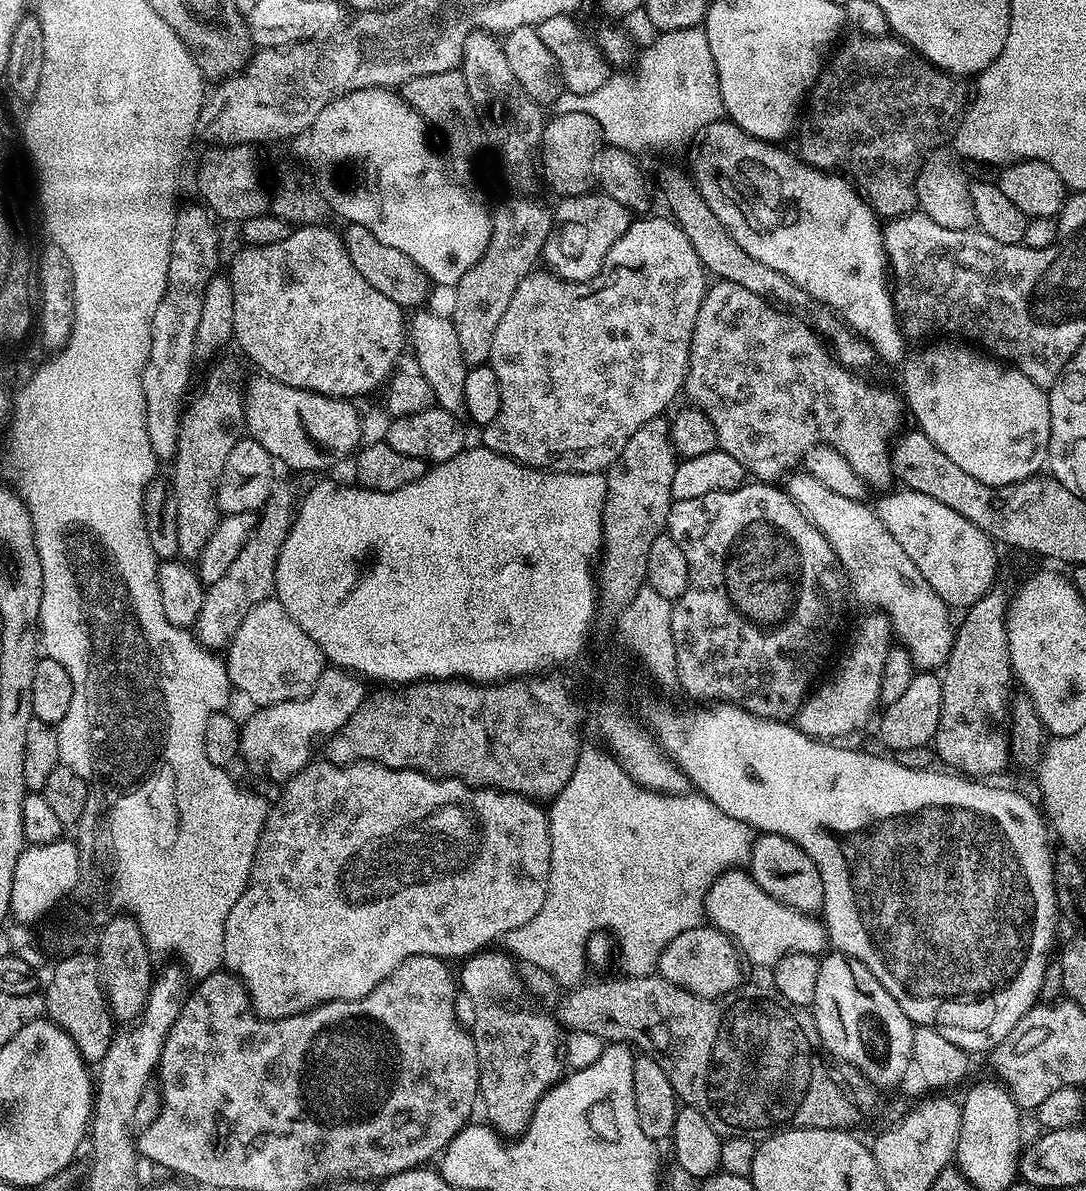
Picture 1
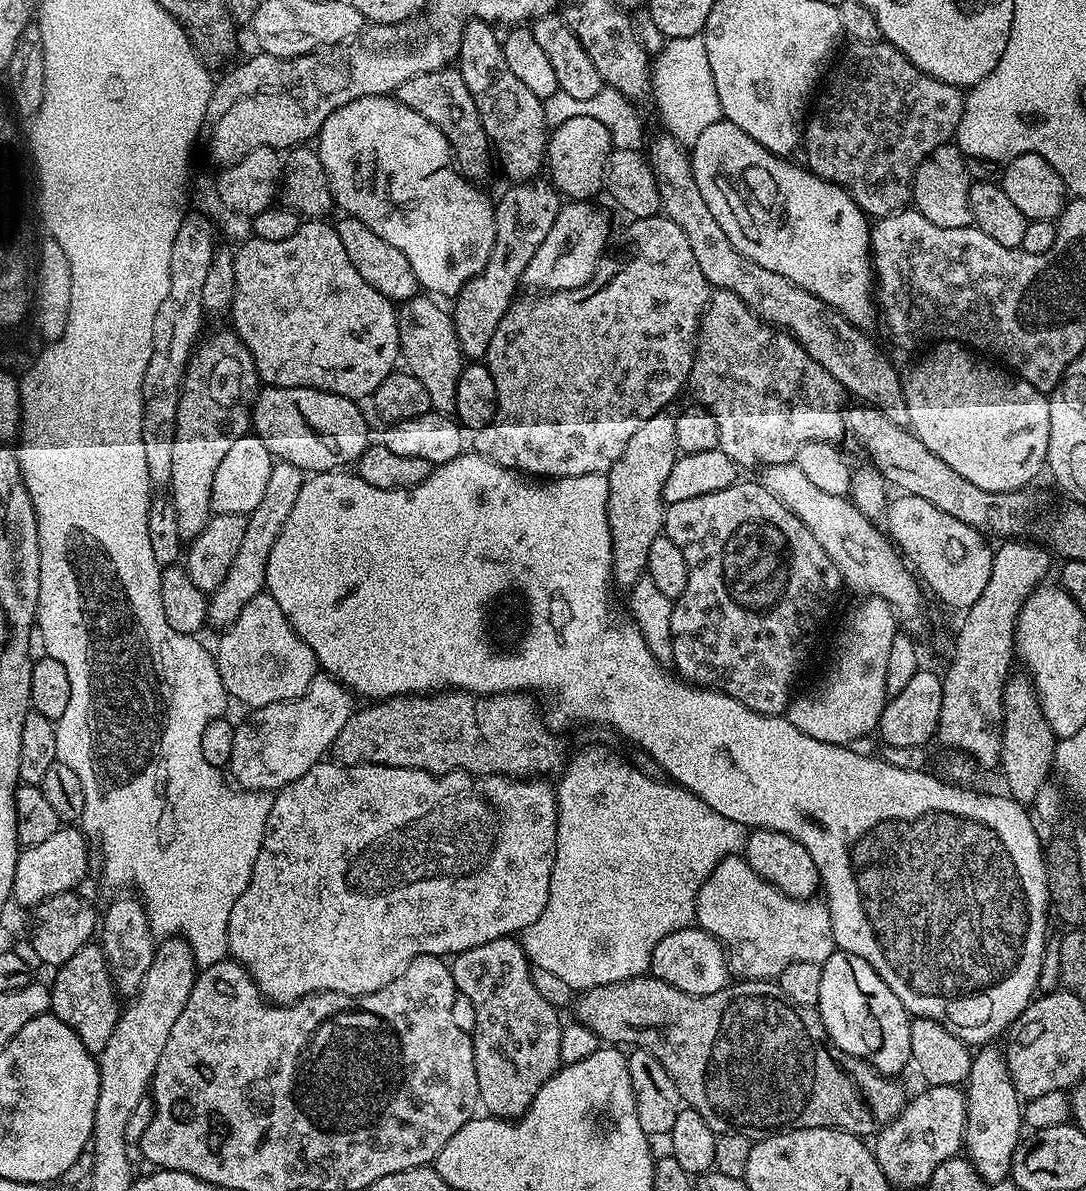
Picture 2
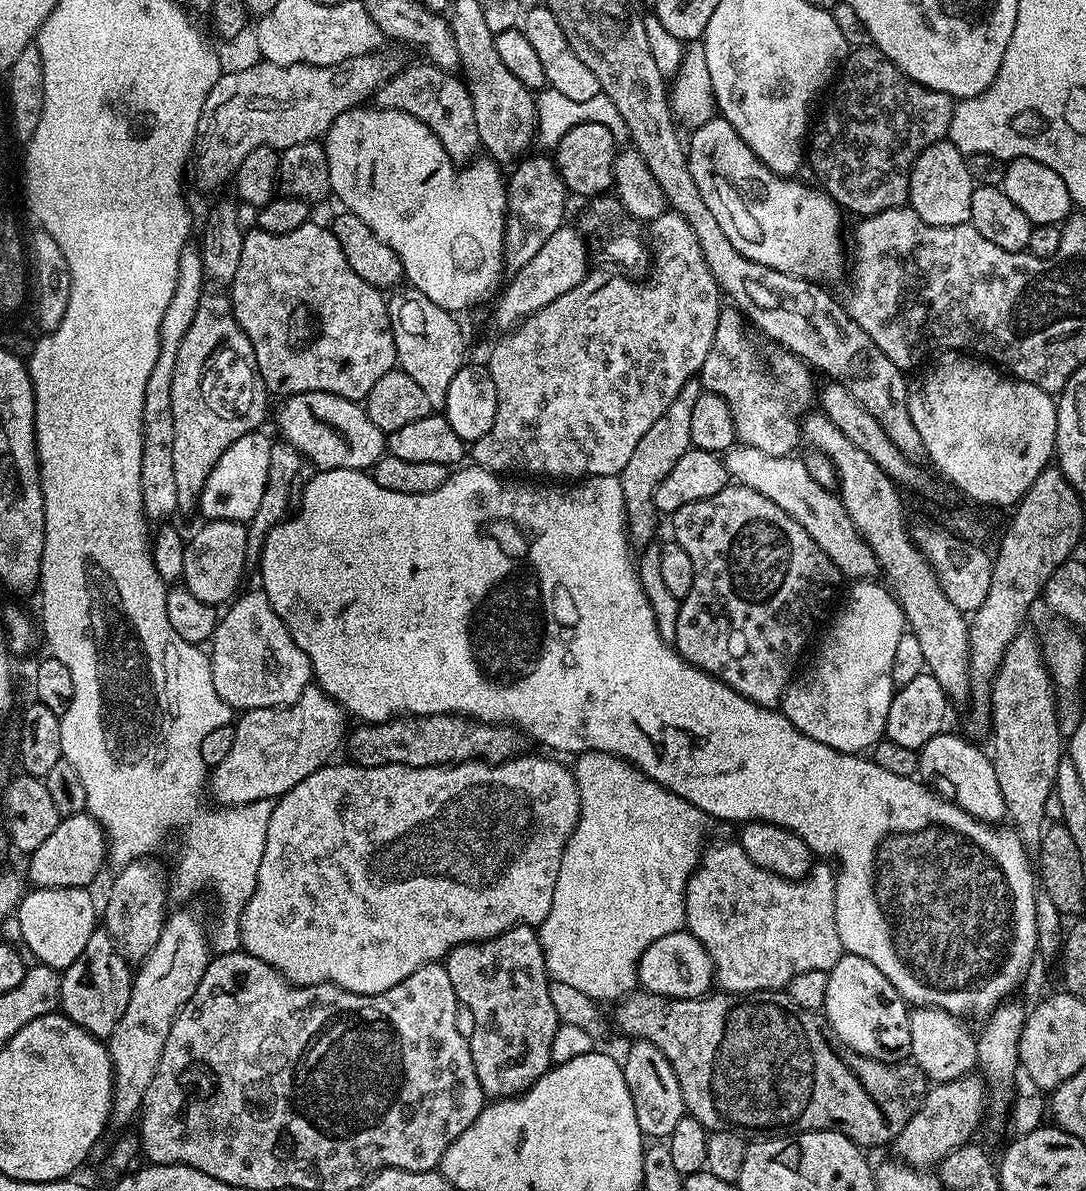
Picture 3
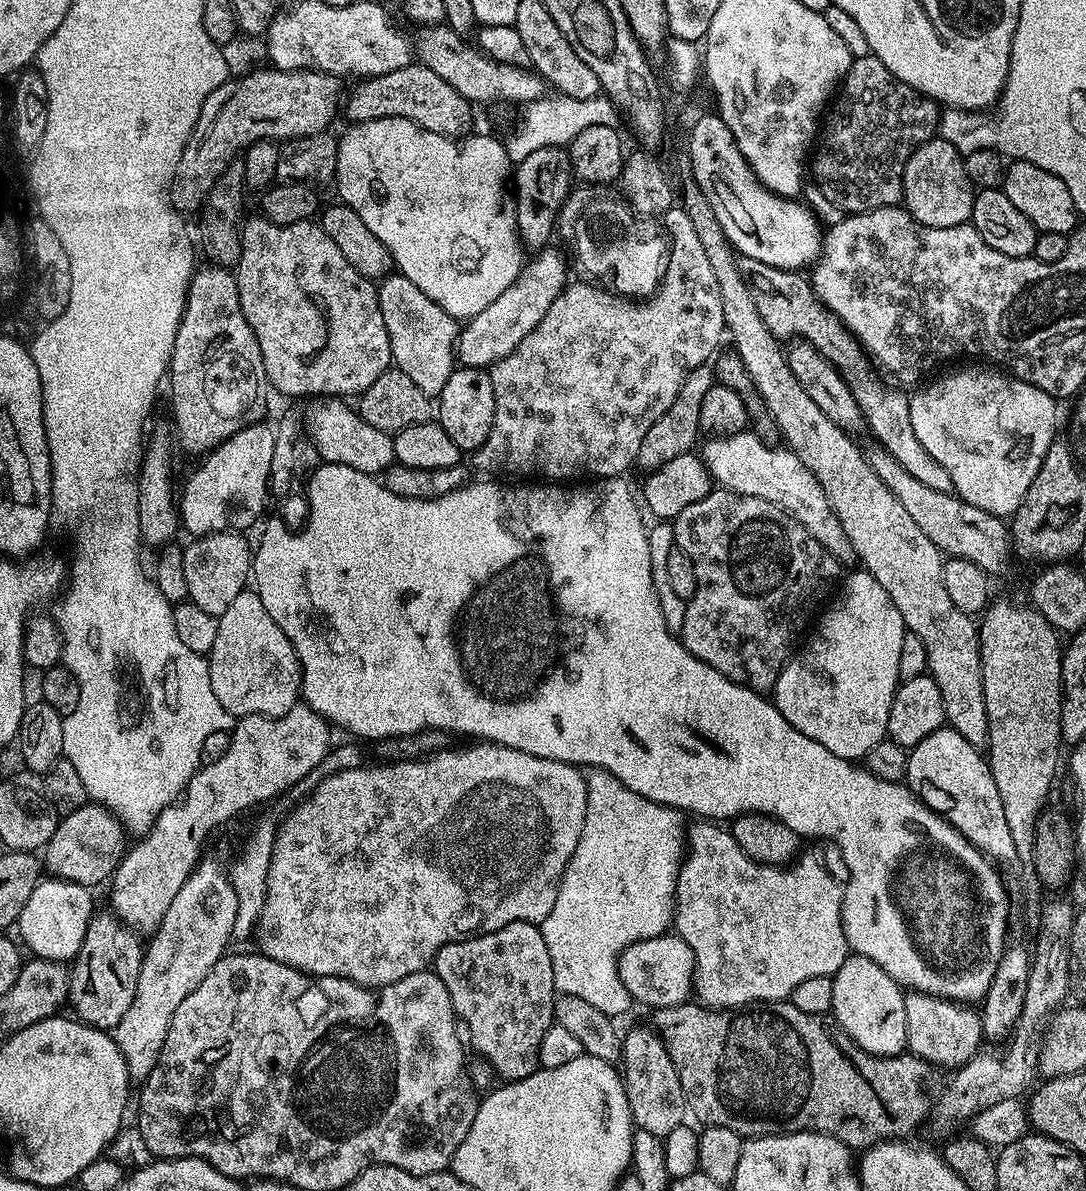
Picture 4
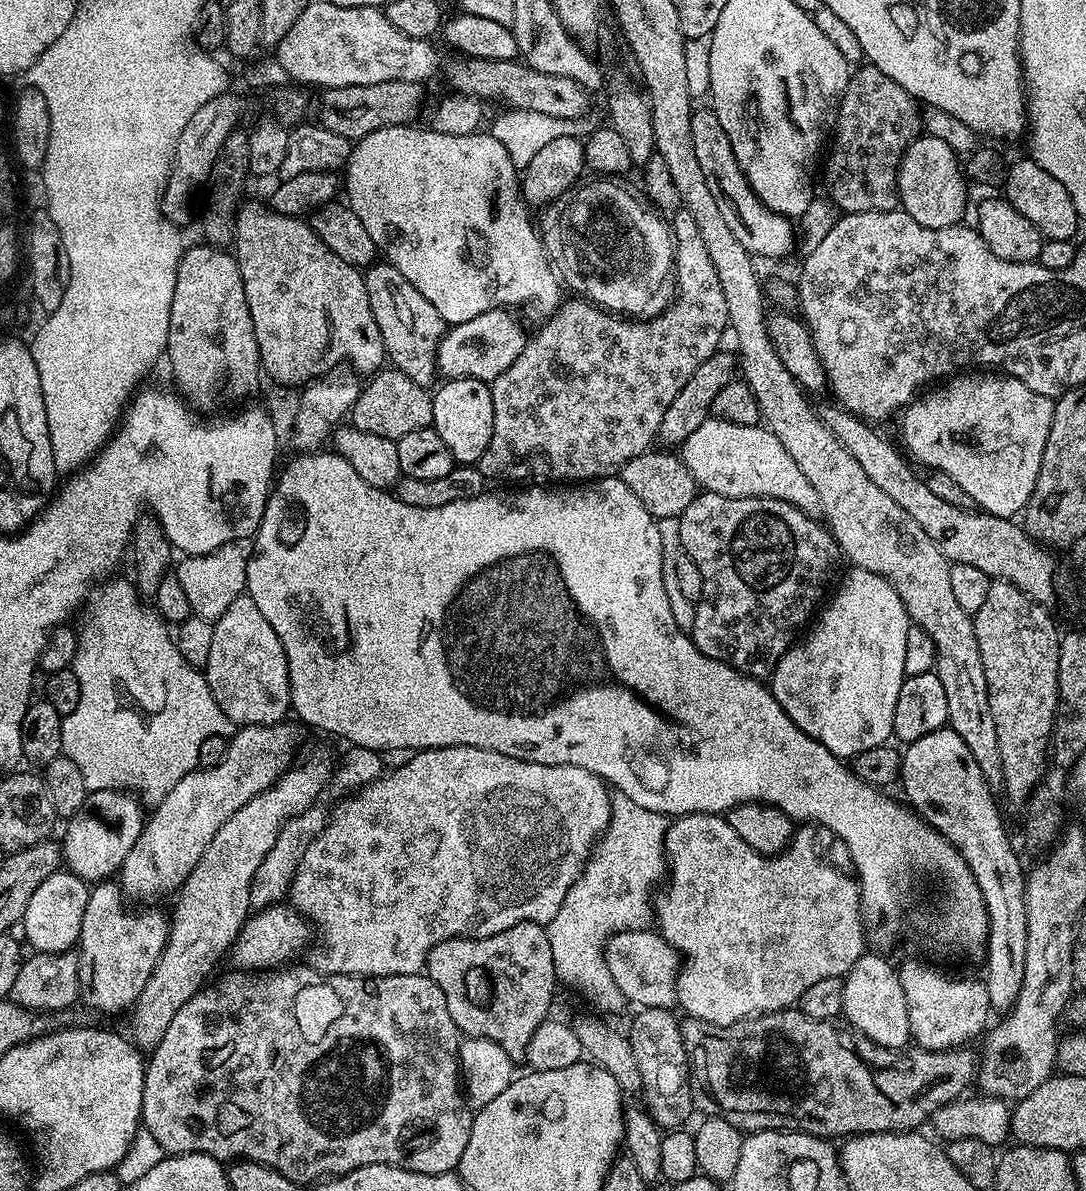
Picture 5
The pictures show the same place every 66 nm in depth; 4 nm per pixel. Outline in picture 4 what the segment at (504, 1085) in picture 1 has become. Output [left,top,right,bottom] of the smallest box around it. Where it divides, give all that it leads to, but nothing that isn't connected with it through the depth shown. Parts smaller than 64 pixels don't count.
[434,920,558,1081]

